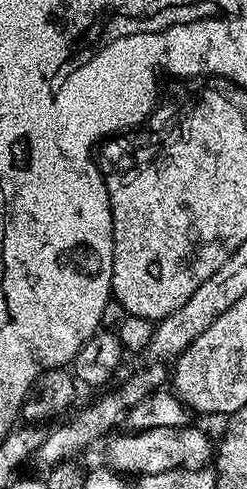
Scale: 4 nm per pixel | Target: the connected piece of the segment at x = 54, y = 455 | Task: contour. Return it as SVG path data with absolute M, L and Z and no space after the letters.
M152 364L149 370L140 370L137 374L130 375L117 390L112 390L109 394L94 399L89 406L82 407L80 411L77 409L66 420L69 422L56 427L52 432L50 430L45 433L42 444L37 448L34 455L34 462L41 466L41 471L47 472L58 464L73 461L77 456L80 456L76 454L82 453L91 442L96 442L99 438L101 440L107 439L117 429L117 427L115 428L116 424L118 426L123 423L124 415L130 408L134 408L134 404L138 404L138 400L142 400L154 390L161 389L169 381L169 378L169 367L164 364Z

